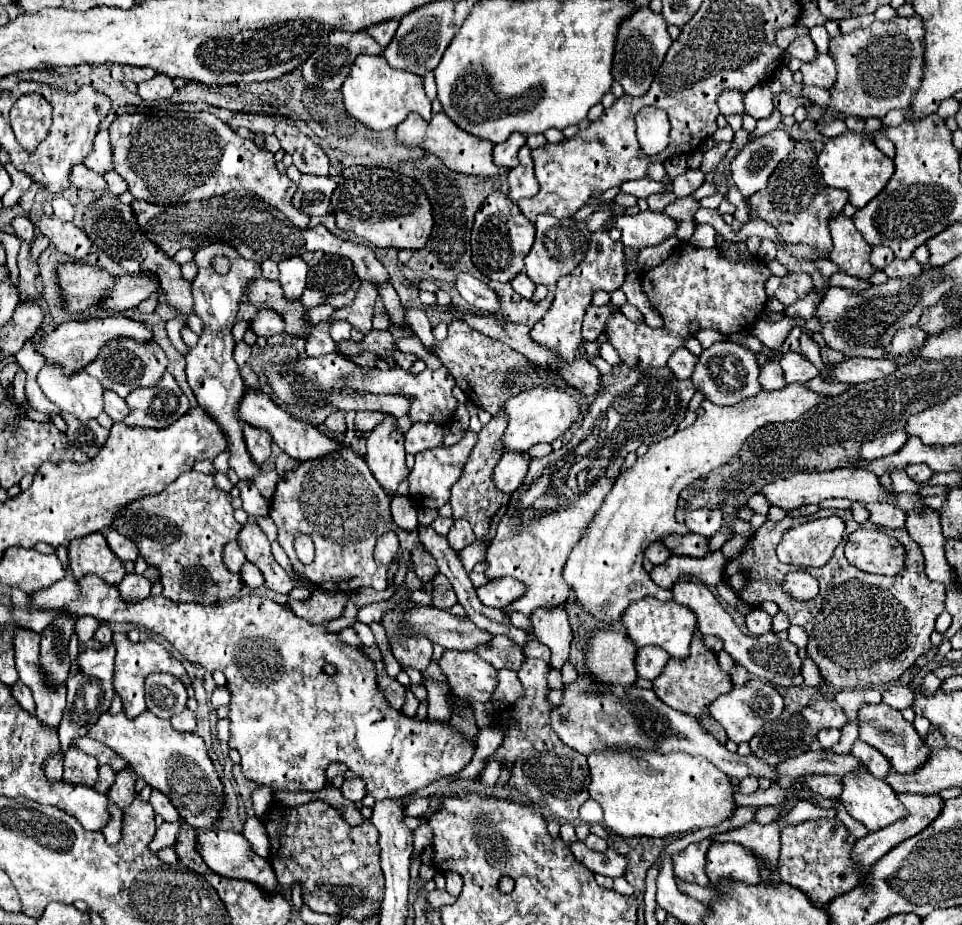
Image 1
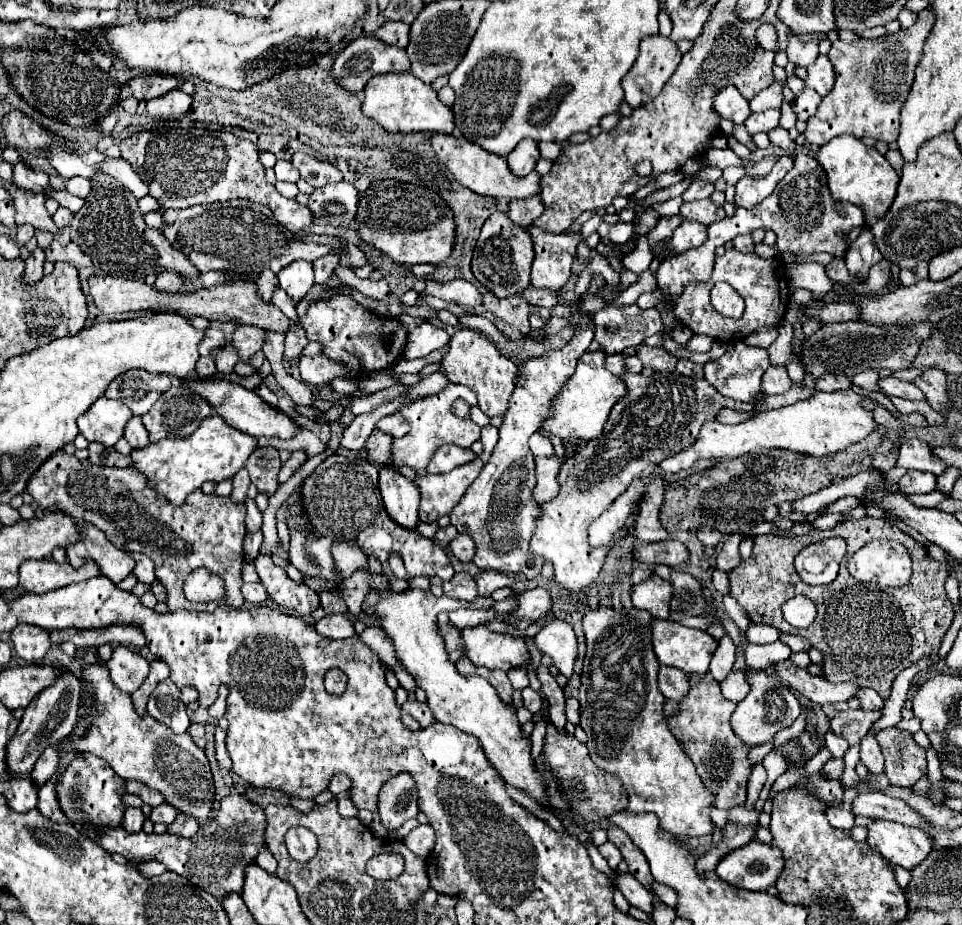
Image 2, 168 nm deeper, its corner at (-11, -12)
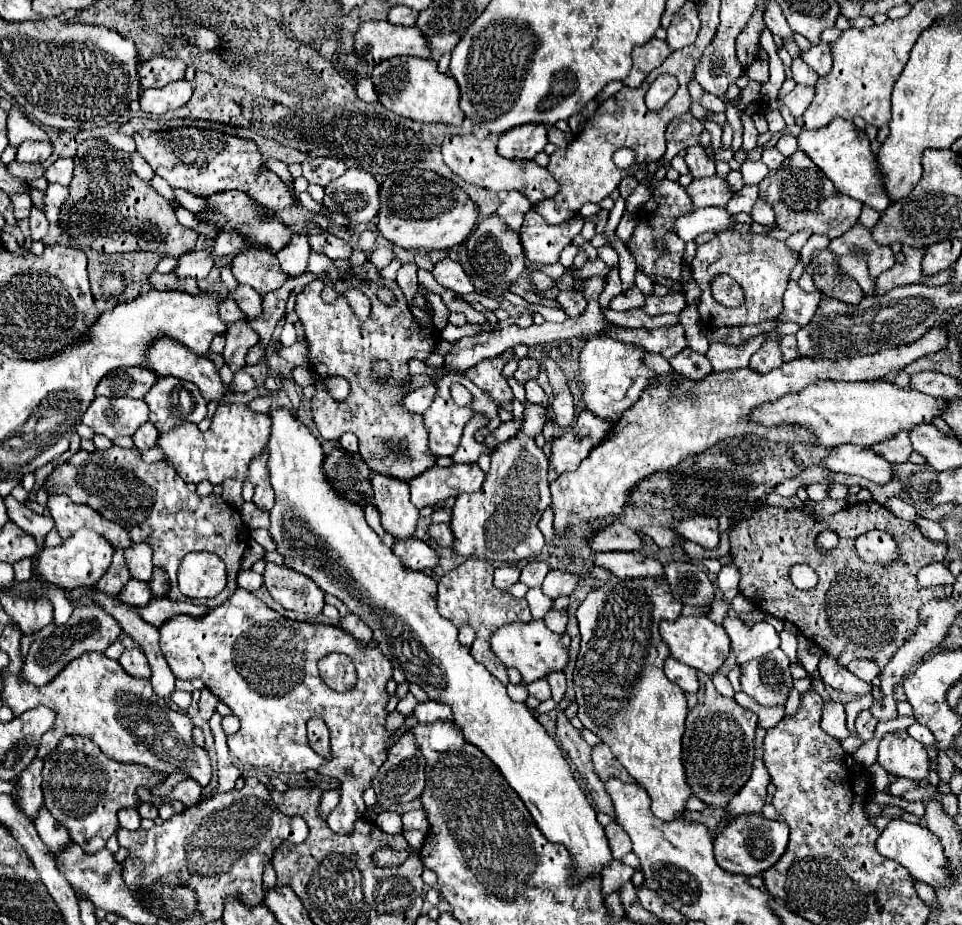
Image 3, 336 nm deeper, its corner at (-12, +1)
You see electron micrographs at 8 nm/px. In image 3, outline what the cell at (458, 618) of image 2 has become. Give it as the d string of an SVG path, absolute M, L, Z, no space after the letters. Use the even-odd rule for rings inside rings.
M530 589L526 595L528 595L528 603L530 603L530 611L532 611L534 619L544 619L544 615L552 609L554 601L544 597L540 589Z

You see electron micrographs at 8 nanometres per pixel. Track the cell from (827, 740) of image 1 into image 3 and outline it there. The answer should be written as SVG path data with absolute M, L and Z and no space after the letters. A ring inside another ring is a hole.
M830 699L824 701L824 711L822 711L820 727L828 735L844 741L850 735L850 731L846 727L846 711L844 711L844 705L838 703L838 701L830 701Z

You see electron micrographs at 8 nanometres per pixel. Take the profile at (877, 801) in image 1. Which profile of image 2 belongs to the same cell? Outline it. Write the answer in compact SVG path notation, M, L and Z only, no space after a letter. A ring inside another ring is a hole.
M873 820L867 826L867 844L889 862L907 870L925 860L933 848L929 836L919 828L891 820Z

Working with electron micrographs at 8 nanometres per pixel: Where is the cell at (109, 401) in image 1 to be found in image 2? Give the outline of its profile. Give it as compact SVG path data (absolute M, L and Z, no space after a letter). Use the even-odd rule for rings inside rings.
M133 416L125 426L125 438L131 444L131 448L143 448L149 444L149 434L141 422L139 416Z

